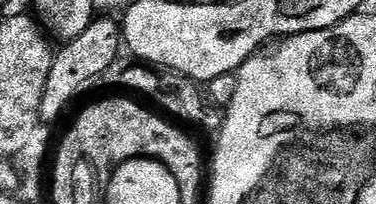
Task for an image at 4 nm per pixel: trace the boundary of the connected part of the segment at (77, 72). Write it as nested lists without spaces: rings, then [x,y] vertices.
[[[99,16],[77,40],[64,42],[58,47],[52,60],[49,78],[45,83],[44,98],[41,100],[40,116],[44,123],[55,122],[67,110],[67,105],[84,89],[90,87],[92,80],[101,76],[105,68],[116,65],[121,54],[121,26],[111,16]]]

